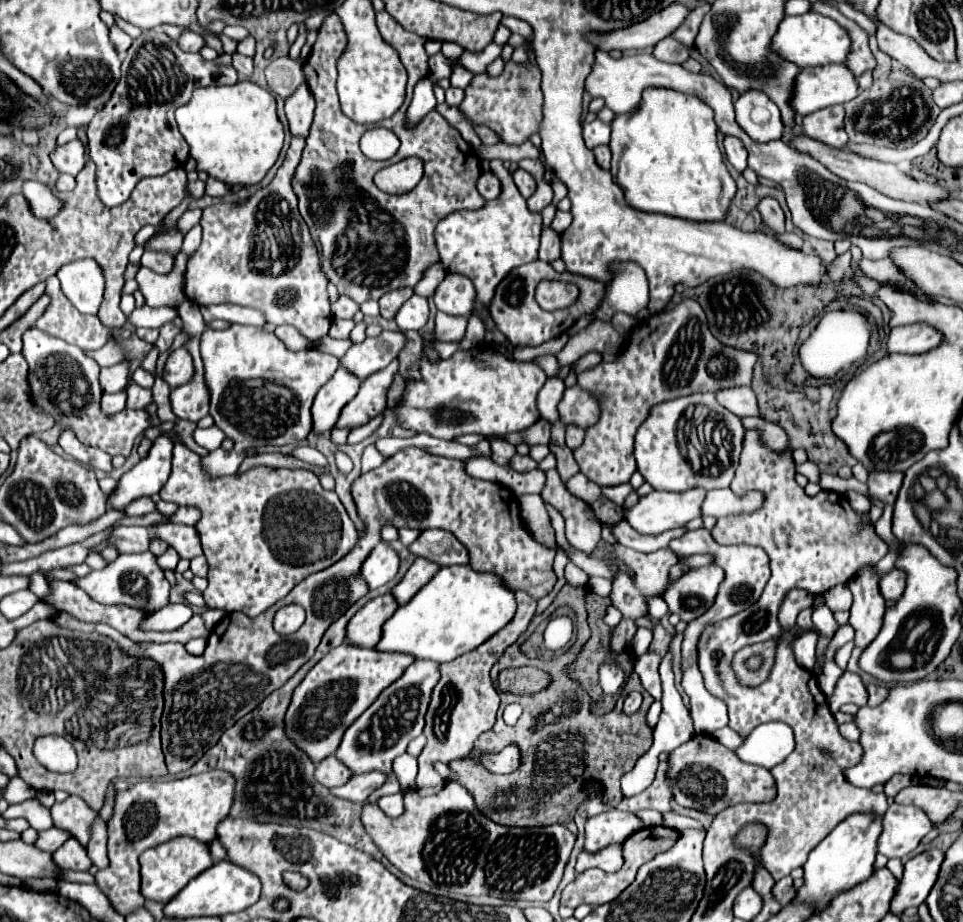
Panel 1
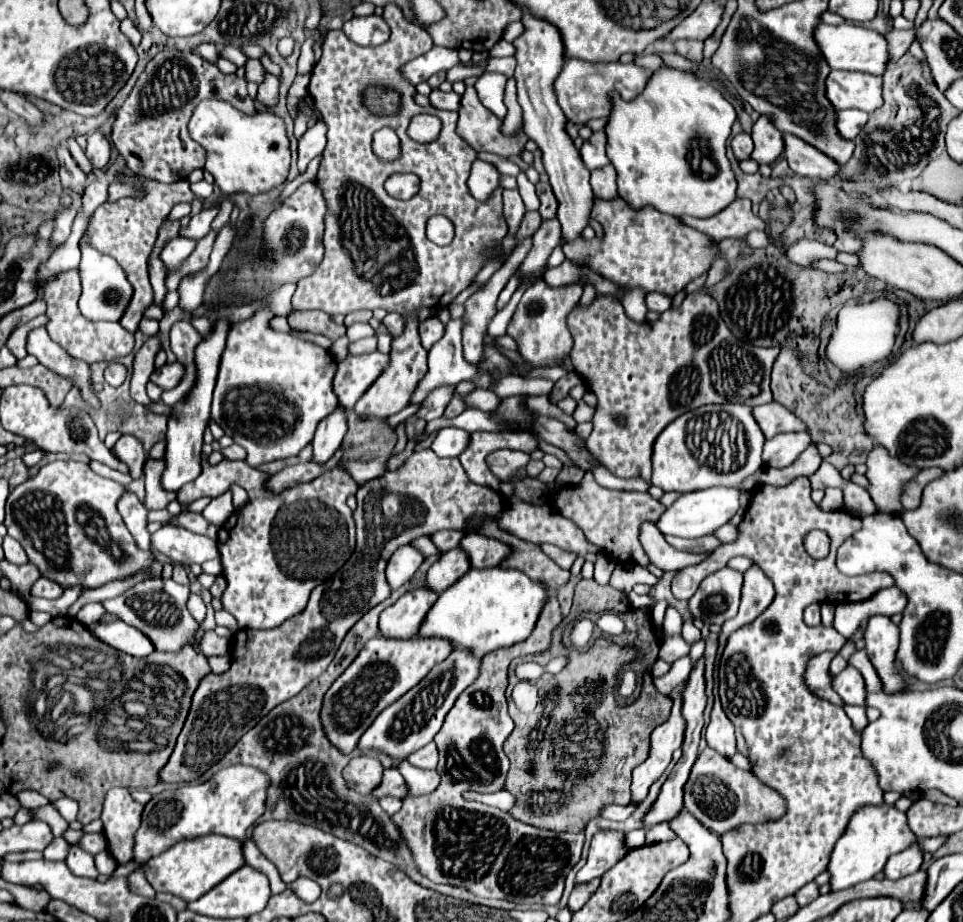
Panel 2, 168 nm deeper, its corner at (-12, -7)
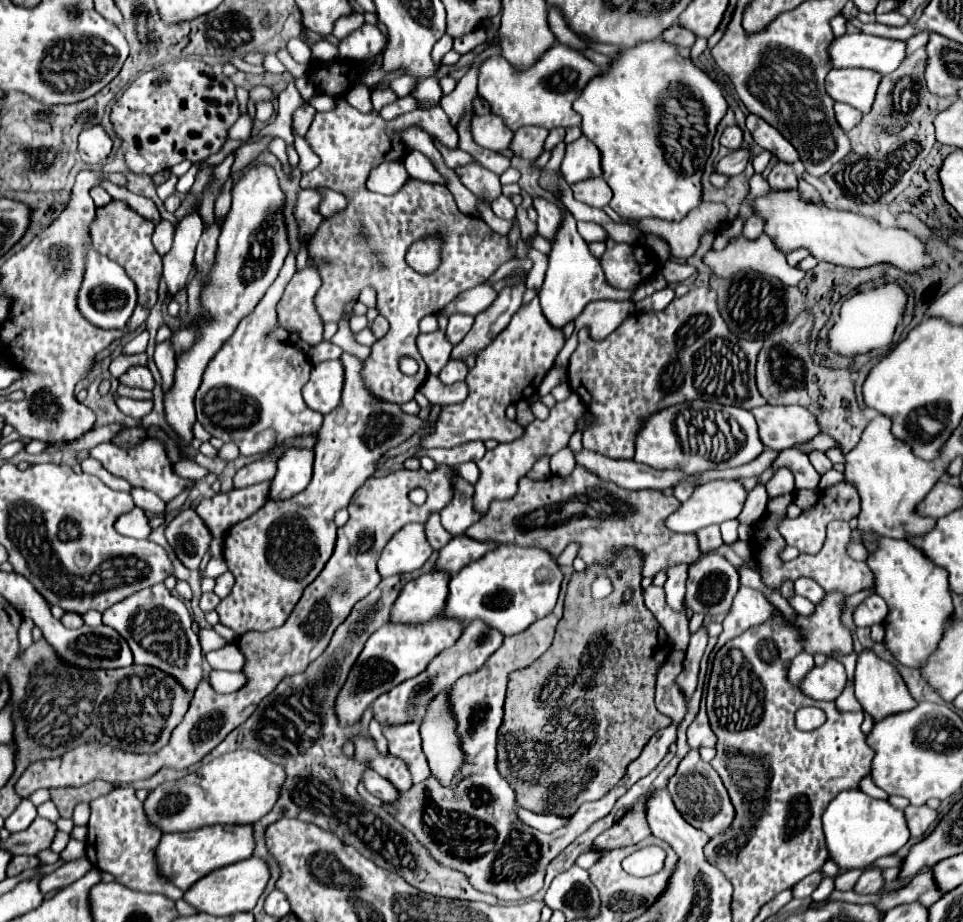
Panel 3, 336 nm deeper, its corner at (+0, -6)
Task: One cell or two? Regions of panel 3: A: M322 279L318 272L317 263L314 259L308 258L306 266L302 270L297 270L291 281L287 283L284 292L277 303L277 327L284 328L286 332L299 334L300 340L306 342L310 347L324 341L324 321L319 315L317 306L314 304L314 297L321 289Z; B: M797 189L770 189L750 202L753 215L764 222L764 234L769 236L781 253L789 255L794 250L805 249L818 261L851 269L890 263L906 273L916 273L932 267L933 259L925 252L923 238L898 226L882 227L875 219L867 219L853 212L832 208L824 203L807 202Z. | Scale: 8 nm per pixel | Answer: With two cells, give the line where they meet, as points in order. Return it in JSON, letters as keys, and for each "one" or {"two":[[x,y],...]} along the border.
{"A":"one","B":"one"}

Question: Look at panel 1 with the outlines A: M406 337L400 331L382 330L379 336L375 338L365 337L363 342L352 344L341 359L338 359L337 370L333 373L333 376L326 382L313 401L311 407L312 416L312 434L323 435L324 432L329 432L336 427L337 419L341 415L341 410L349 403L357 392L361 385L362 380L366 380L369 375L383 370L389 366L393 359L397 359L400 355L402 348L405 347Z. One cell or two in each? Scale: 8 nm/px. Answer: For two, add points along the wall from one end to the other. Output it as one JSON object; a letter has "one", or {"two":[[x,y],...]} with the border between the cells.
{"A":{"two":[[339,366],[346,369],[360,381]]}}

